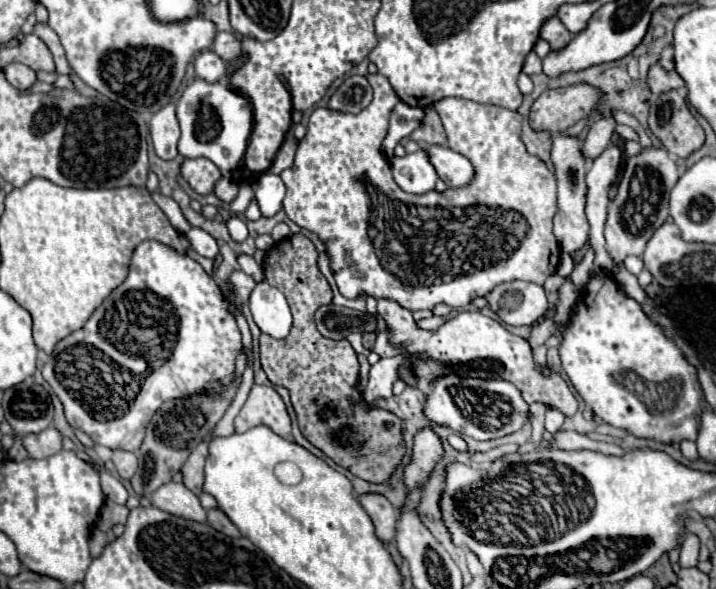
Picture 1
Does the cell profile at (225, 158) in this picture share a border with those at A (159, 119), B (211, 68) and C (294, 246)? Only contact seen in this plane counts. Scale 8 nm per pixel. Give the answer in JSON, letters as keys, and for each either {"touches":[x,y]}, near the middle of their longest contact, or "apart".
{"A":{"touches":[179,128]},"B":{"touches":[208,80]},"C":"apart"}

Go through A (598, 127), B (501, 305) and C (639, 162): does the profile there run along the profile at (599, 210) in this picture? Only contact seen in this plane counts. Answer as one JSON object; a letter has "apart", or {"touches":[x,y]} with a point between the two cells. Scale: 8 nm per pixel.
{"A":{"touches":[600,153]},"B":"apart","C":{"touches":[603,232]}}

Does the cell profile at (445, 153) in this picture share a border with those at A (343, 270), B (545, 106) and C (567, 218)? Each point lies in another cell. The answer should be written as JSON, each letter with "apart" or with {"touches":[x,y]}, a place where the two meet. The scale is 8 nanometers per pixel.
{"A":{"touches":[468,160]},"B":"apart","C":"apart"}

